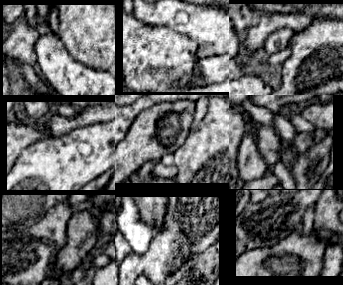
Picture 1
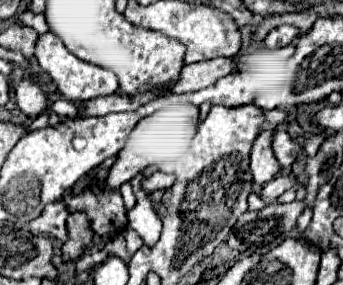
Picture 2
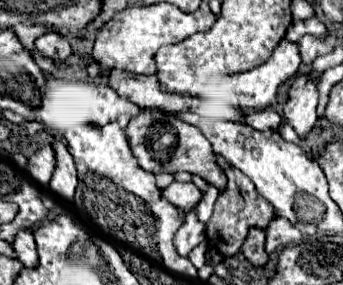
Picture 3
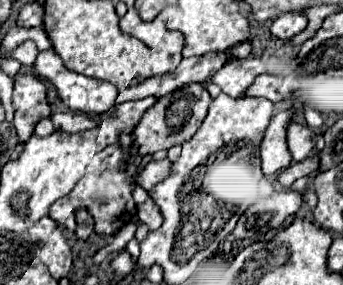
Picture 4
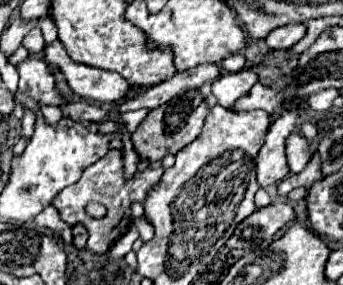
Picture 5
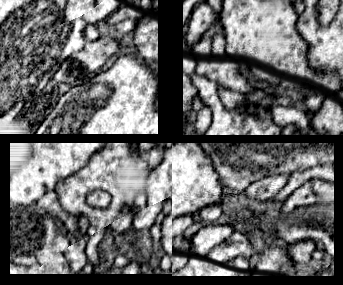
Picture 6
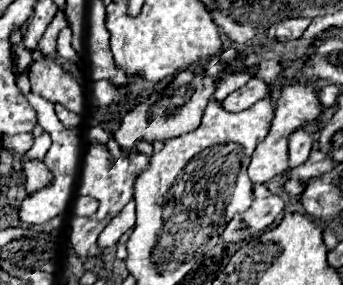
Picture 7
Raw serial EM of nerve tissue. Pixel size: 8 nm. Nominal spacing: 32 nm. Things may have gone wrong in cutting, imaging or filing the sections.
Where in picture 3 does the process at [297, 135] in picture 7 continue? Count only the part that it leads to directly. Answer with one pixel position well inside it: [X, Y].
[39, 165]

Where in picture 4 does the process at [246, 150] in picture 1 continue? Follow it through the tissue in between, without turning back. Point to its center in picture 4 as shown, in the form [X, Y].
[275, 156]

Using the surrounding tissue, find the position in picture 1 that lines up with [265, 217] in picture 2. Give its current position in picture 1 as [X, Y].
[272, 207]

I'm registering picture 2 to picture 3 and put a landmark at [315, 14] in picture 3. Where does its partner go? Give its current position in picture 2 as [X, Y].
[24, 9]

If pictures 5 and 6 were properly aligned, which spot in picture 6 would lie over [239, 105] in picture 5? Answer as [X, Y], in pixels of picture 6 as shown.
[217, 253]

